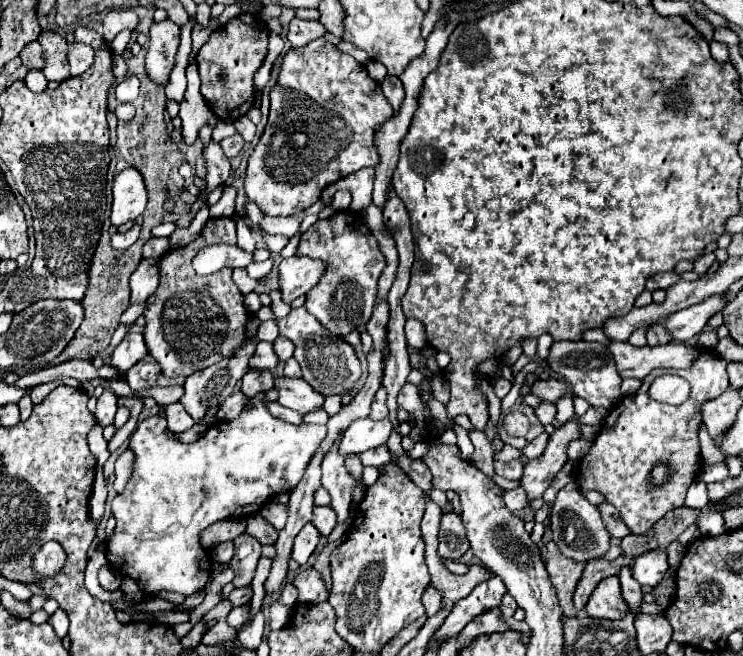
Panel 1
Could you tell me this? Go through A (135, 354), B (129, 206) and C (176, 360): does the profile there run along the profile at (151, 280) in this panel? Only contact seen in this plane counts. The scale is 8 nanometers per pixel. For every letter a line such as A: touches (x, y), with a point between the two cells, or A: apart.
A: apart
B: apart
C: touches (158, 279)

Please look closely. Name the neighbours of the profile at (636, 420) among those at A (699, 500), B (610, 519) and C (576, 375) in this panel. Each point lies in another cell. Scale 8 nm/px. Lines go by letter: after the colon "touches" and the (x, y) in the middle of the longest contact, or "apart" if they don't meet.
A: touches (687, 489)
B: touches (619, 515)
C: touches (616, 404)

